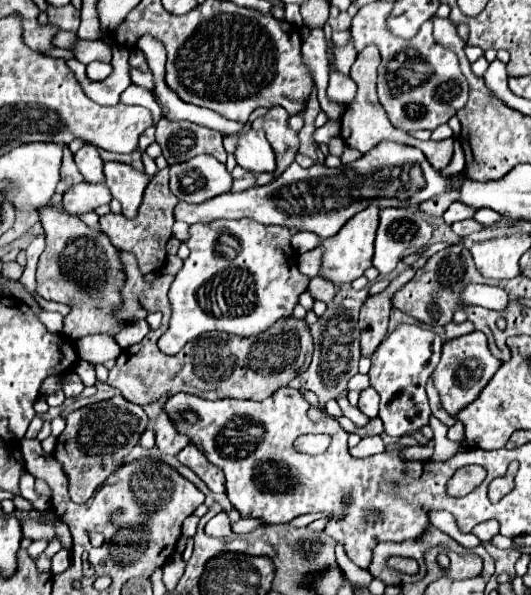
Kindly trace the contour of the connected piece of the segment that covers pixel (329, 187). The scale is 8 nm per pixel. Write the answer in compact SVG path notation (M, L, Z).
M382 141L372 151L362 155L350 165L330 169L326 165L312 165L310 169L300 167L298 163L290 165L278 179L264 187L252 187L242 193L224 193L206 203L184 203L180 201L174 207L174 219L194 223L210 223L216 219L254 219L262 225L280 225L298 231L310 231L318 237L336 235L348 219L368 205L384 207L408 207L428 201L432 195L444 193L450 185L450 177L442 177L436 169L430 167L422 151Z

